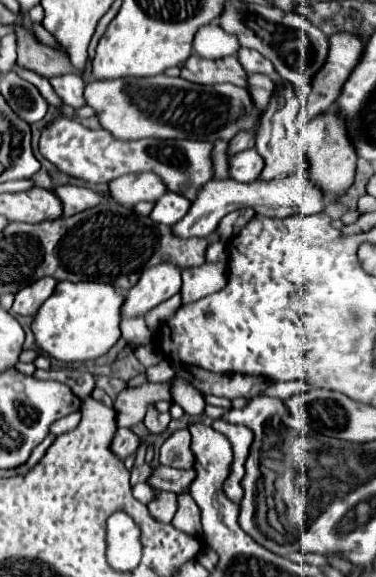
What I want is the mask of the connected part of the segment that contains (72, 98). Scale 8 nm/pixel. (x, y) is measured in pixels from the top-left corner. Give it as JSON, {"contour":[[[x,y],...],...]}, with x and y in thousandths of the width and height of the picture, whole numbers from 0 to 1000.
{"contour":[[[184,128],[184,132],[157,132],[157,135],[136,135],[130,139],[136,149],[146,153],[146,159],[168,170],[168,177],[189,187],[221,187],[231,184],[226,180],[226,170],[221,170],[221,139]]]}

